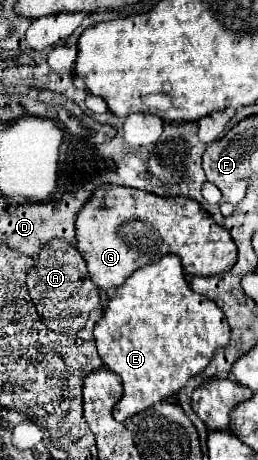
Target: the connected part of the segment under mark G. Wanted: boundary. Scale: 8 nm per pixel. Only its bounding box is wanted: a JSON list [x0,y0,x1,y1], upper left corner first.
[76,185,236,291]

